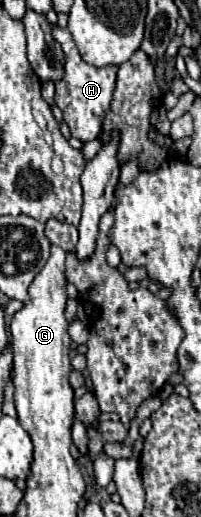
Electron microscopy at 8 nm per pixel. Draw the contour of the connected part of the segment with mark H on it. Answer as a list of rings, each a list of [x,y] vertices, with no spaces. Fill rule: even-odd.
[[[52,25],[52,37],[62,45],[62,51],[66,55],[66,63],[64,63],[64,77],[56,83],[58,91],[54,97],[54,103],[62,109],[64,113],[64,121],[70,127],[72,137],[80,139],[80,141],[92,141],[100,135],[102,131],[102,123],[104,117],[112,105],[112,95],[114,95],[114,87],[116,87],[116,73],[118,67],[110,65],[110,67],[92,67],[86,61],[82,61],[76,43],[72,41],[72,35],[68,29],[62,29],[58,25]]]

